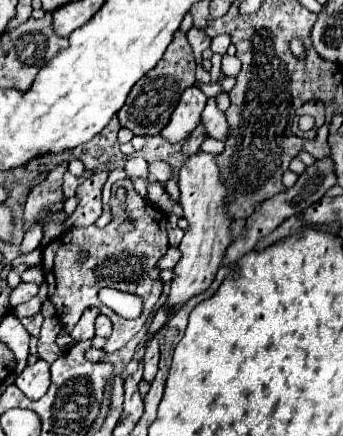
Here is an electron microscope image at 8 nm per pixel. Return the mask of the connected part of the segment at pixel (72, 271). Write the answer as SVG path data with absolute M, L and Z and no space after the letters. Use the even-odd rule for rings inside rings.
M130 179L116 181L112 185L112 203L114 203L116 211L114 211L112 221L106 227L100 229L96 225L90 225L90 227L70 229L60 235L58 245L56 245L56 241L52 241L44 249L44 255L42 255L42 267L44 267L44 275L46 275L46 283L48 283L48 295L56 307L62 328L70 334L74 325L78 323L82 311L96 305L104 315L108 315L112 319L112 325L114 325L114 331L108 337L108 343L104 347L104 351L108 351L108 353L124 347L144 327L148 315L152 313L154 303L158 301L158 297L162 293L162 283L160 283L160 273L156 271L156 261L168 251L168 215L162 213L152 203L148 203L146 199L142 199L138 191L136 191L136 205L134 205L134 197L128 197L126 209L122 209L122 205L114 199L114 189L118 189L120 185L126 189L134 189ZM120 217L132 217L136 223L136 229L132 233L118 235L116 225L120 223ZM80 253L84 253L86 257L80 259ZM106 285L142 295L146 299L144 313L138 319L124 319L124 317L116 315L112 309L104 307L98 301L98 291L100 291L100 287L106 287ZM64 307L70 307L70 311L64 311L64 315L62 315Z

